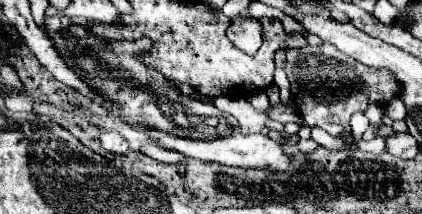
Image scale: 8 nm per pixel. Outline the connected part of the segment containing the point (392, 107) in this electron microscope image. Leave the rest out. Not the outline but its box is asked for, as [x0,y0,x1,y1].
[388,99,406,121]

